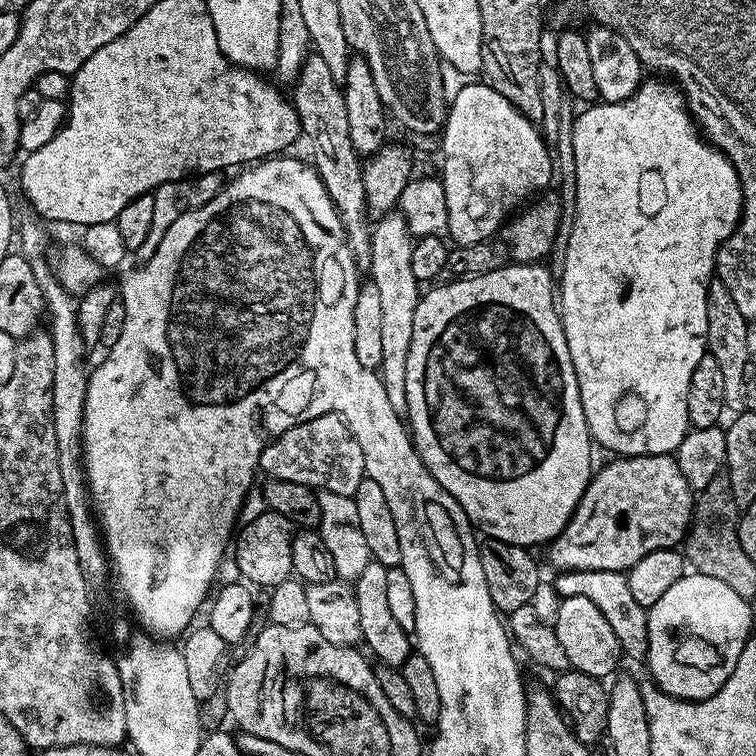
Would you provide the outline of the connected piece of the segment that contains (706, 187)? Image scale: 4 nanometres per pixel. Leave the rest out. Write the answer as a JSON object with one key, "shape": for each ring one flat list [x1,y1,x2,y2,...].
{"shape":[[647,82,639,85,636,100,632,104,632,108,626,105,626,102,619,104,610,104,607,102,597,103,595,106,588,106,584,112,584,116,580,116,576,120,576,125,572,128,572,160,576,163,576,221,572,224,572,229,568,232,568,245,564,248,564,273,558,276,558,315,560,324,564,327,564,338,568,353,572,359,572,369,576,375,576,385,580,391,580,401,582,402,582,410,584,417,588,423,588,431,595,443,600,444,604,448,609,448,612,454,617,457,621,456,666,456,675,453,680,443,684,441,684,437,690,431,688,423,688,411,686,410,686,394,690,386,690,374,694,370,694,366,698,366,698,362,706,354,706,340,708,335,708,319,706,318,706,306,708,305,708,289,706,285,709,283,710,277,714,272,716,263,716,250,718,245,725,239,724,220,739,217,744,203,744,191,740,188,740,179,734,170,734,166,728,161,727,156,718,151,707,139,702,138,701,133,694,127,693,121,690,119,689,113,686,111,685,105,679,99,675,100,666,89,660,84,647,84]]}

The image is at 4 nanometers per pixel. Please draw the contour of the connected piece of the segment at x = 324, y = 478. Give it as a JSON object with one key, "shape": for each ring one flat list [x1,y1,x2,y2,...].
{"shape":[[335,412,302,422,265,443,258,468,272,480,294,482,324,494,349,498,355,497,356,487,366,476,364,455,352,437,352,429,343,415]]}

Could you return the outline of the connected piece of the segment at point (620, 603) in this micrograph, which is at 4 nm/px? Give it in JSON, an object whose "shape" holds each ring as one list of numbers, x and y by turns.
{"shape":[[592,570,590,572,560,572,555,577,556,593,562,598,590,598,594,606,602,612,602,618,610,624,610,630,620,643,621,653,626,657,643,661,648,650,648,614,646,609,638,606,630,595,627,575,623,572,610,572,608,570]]}

